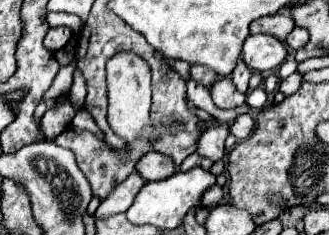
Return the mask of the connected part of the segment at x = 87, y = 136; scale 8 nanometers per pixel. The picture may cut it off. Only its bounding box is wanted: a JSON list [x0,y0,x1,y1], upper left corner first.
[54,127,154,201]

